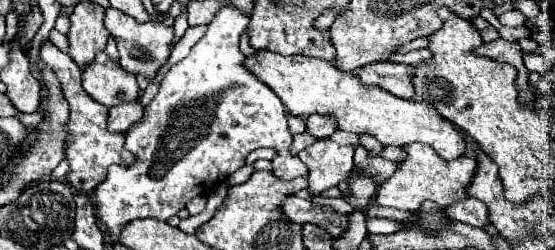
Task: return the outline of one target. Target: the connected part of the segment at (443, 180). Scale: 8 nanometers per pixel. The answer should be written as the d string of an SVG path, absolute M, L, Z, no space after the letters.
M410 144L404 150L408 152L408 160L400 162L396 174L378 188L376 200L380 206L392 206L392 208L400 208L400 210L418 212L420 206L426 200L430 200L440 210L446 210L450 204L468 198L468 186L472 184L474 174L476 174L474 158L462 156L458 160L446 162L440 156L436 156L436 152L426 144Z

